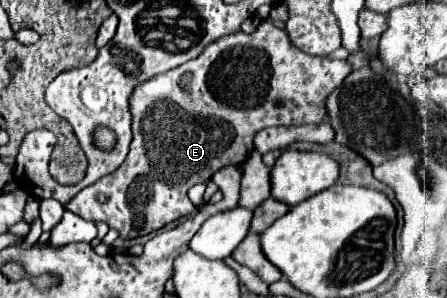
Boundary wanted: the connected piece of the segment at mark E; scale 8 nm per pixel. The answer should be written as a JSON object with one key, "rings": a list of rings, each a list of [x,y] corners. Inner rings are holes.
{"rings":[[[263,20],[251,34],[235,32],[231,36],[223,36],[223,40],[207,44],[195,60],[165,72],[167,76],[157,76],[153,82],[143,82],[134,89],[129,100],[133,139],[125,162],[115,172],[83,188],[65,208],[85,220],[105,222],[109,228],[115,228],[121,238],[145,236],[177,218],[189,216],[195,206],[191,204],[187,190],[197,182],[205,182],[217,170],[229,166],[217,162],[245,162],[253,152],[255,132],[263,128],[315,124],[325,120],[325,98],[349,72],[351,66],[347,60],[329,60],[301,52],[289,42],[287,32],[275,28],[269,20]],[[277,100],[285,100],[285,108],[277,108]]]}

